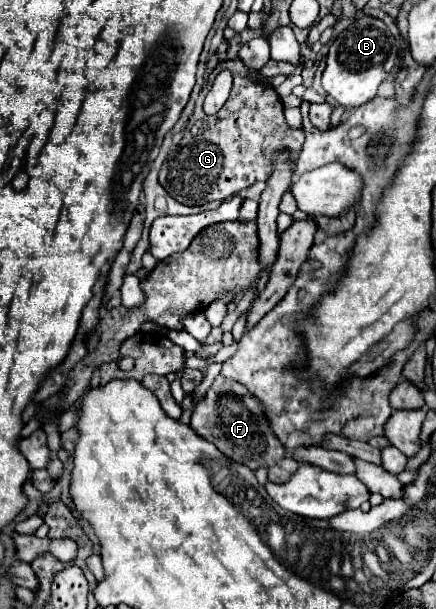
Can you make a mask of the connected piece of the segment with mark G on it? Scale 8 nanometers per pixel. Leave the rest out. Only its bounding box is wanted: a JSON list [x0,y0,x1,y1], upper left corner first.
[160,57,304,205]

